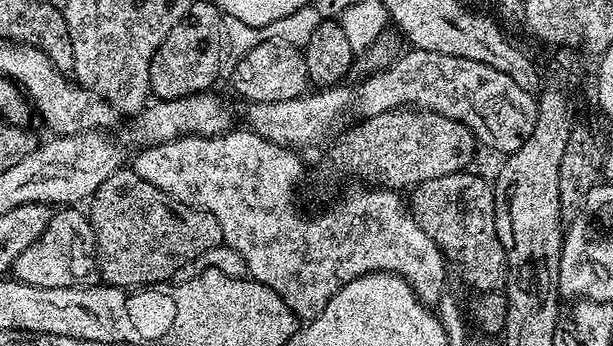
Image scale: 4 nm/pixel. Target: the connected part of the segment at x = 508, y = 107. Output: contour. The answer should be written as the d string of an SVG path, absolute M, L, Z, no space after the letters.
M412 48L394 60L387 68L373 71L354 92L354 112L367 118L386 114L395 108L415 106L428 112L446 114L462 122L473 132L477 141L488 148L497 148L501 154L518 150L534 130L537 97L522 90L514 78L454 54L440 54L421 48Z

